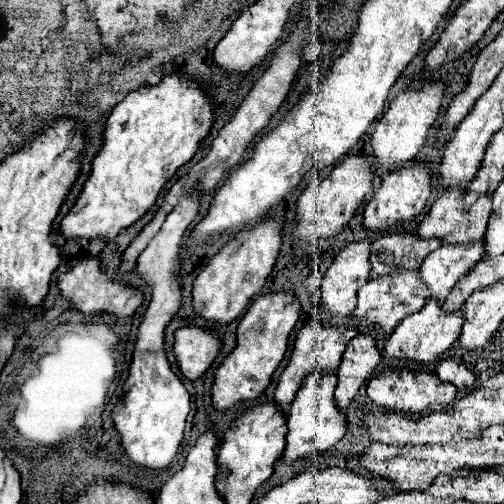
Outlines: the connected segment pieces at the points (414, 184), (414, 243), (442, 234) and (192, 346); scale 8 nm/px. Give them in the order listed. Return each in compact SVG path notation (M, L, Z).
M425 162L401 166L393 172L389 172L383 178L381 188L373 194L373 198L365 206L365 228L387 230L393 224L407 222L407 220L413 220L415 216L419 216L431 194L431 176L433 176L433 172Z
M385 232L371 248L371 278L399 270L417 270L437 246L441 246L441 240L417 240L413 232Z
M449 188L449 192L443 192L431 206L425 220L421 222L417 236L421 238L435 236L435 238L441 238L443 244L471 244L475 240L481 240L481 236L485 234L489 212L491 212L491 192L489 196L479 196L477 202L471 204L469 208L465 208L465 194L467 194L467 188Z
M179 328L175 334L175 356L185 378L197 380L215 362L223 342L217 330Z

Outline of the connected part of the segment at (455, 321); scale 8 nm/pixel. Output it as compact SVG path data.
M427 300L427 304L407 316L403 322L397 324L397 328L393 330L393 334L387 338L387 344L385 344L385 356L391 356L391 358L401 358L403 362L407 360L415 360L415 362L421 362L423 366L427 364L433 364L439 360L439 356L453 346L453 342L457 340L457 336L461 334L461 310L457 312L445 312L445 308L441 304L437 304L437 300Z

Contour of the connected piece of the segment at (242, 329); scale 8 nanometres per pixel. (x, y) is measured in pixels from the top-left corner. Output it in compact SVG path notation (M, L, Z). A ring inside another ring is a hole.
M275 292L259 296L237 328L237 346L235 350L223 360L219 370L215 372L213 384L213 406L219 410L227 410L241 400L255 400L271 382L273 372L277 370L279 362L287 350L287 338L293 326L297 324L301 312L301 302L293 292Z

